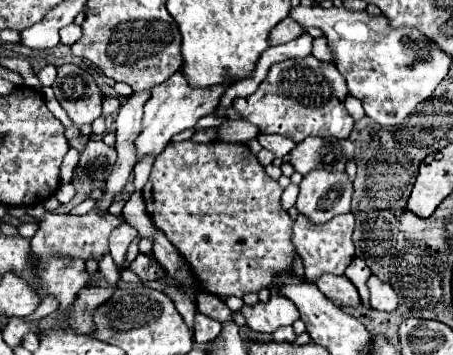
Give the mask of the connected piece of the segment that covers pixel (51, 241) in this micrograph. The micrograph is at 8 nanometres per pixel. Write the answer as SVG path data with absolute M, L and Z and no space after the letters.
M31 205L29 215L35 217L39 221L39 231L35 233L35 237L31 239L33 245L33 253L37 253L37 257L45 257L45 261L51 255L63 253L63 255L71 255L71 257L81 257L81 259L97 259L109 251L107 245L107 237L109 233L123 223L123 217L113 217L111 213L107 215L99 215L97 211L89 211L87 215L81 217L73 217L73 215L59 215L59 213L49 213L43 205Z

